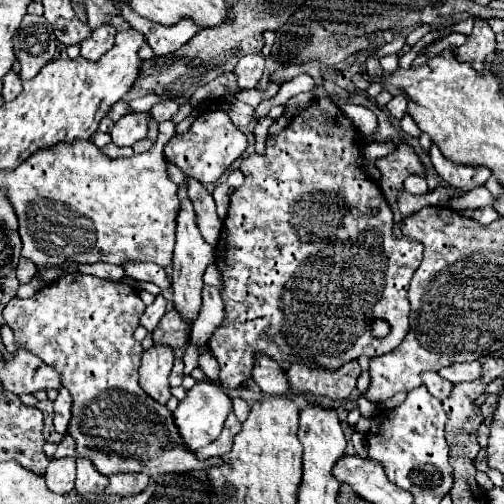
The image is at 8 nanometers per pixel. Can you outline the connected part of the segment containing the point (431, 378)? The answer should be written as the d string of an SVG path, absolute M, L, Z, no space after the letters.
M424 372L422 382L428 388L428 392L438 400L446 400L450 396L450 392L452 392L452 386L454 386L452 382L442 378L438 372Z

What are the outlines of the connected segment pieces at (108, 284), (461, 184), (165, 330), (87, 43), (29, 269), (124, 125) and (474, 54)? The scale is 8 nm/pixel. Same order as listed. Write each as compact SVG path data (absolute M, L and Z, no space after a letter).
M64 274L52 284L40 288L32 298L20 300L12 298L2 316L6 326L12 328L18 346L30 350L42 358L48 366L54 366L62 374L62 386L70 390L72 396L72 418L68 426L68 436L76 440L74 458L90 458L94 468L104 474L122 472L142 472L148 476L168 474L168 472L190 472L206 470L214 464L222 464L220 458L198 460L194 452L182 446L178 428L174 426L172 412L166 406L154 402L138 384L138 368L142 358L142 346L134 340L134 330L138 328L138 316L144 312L144 304L130 288L122 282L102 280L86 274Z
M432 146L430 150L430 160L438 172L438 176L442 180L446 180L450 186L454 186L454 190L458 192L470 192L478 186L484 186L484 182L490 178L490 170L488 168L472 168L472 166L458 166L454 162L448 162L438 146Z
M170 310L168 314L162 316L160 324L156 326L156 330L152 332L152 340L158 346L170 346L172 350L178 350L182 346L188 344L188 328L186 322L180 318L180 314L176 310Z
M108 24L100 26L98 30L92 32L92 36L88 40L84 40L80 44L80 56L90 62L96 62L98 56L106 54L114 46L114 36L116 36L114 26L108 26Z
M20 258L20 264L16 268L16 276L18 276L18 282L20 284L26 284L34 278L34 262L26 260L26 258Z
M136 112L136 114L126 114L122 116L114 128L112 128L112 142L116 146L134 146L134 142L146 138L148 132L148 112Z
M476 20L472 36L464 46L456 48L454 54L460 62L470 62L472 68L482 74L482 62L494 50L496 50L496 34L486 24L486 20Z

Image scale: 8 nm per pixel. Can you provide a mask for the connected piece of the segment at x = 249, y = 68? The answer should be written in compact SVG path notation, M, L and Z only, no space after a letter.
M252 54L244 56L236 64L236 74L238 74L238 86L242 88L256 88L264 74L264 56L262 54Z

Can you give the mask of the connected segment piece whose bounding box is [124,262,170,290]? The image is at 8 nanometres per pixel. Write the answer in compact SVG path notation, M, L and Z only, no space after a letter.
M142 262L142 264L126 264L124 272L126 272L126 276L132 276L132 278L136 278L140 282L154 282L160 290L170 288L170 280L168 280L164 268L160 268L156 264L146 264L146 262Z

